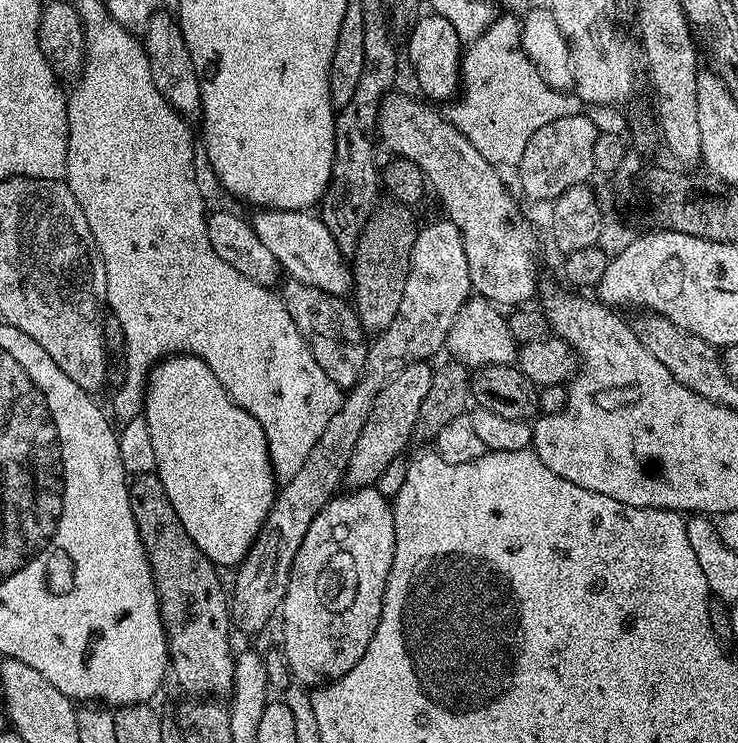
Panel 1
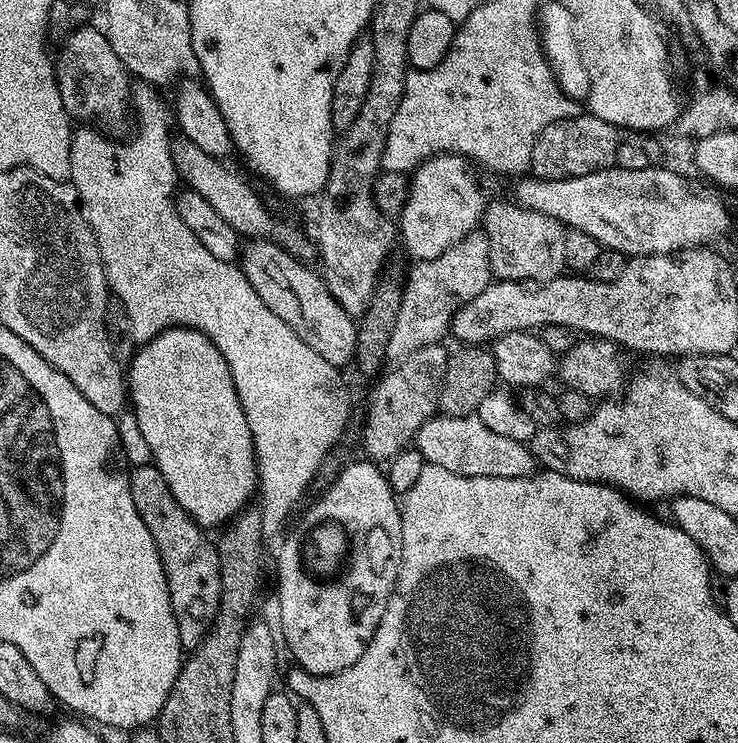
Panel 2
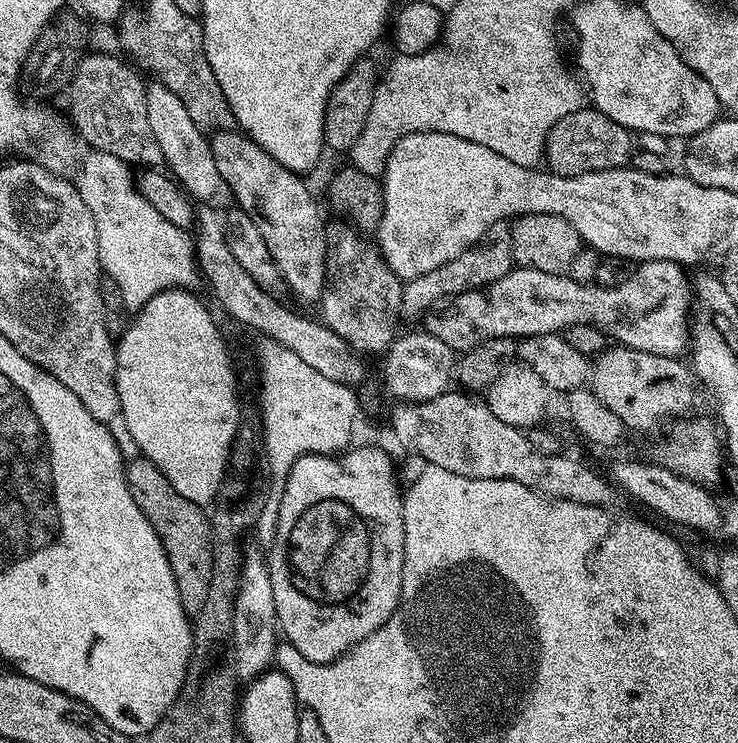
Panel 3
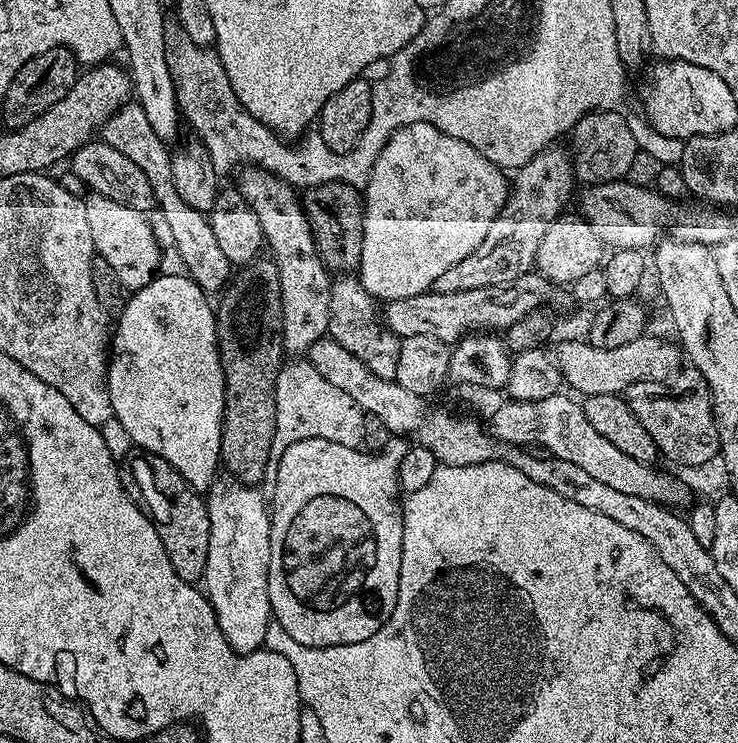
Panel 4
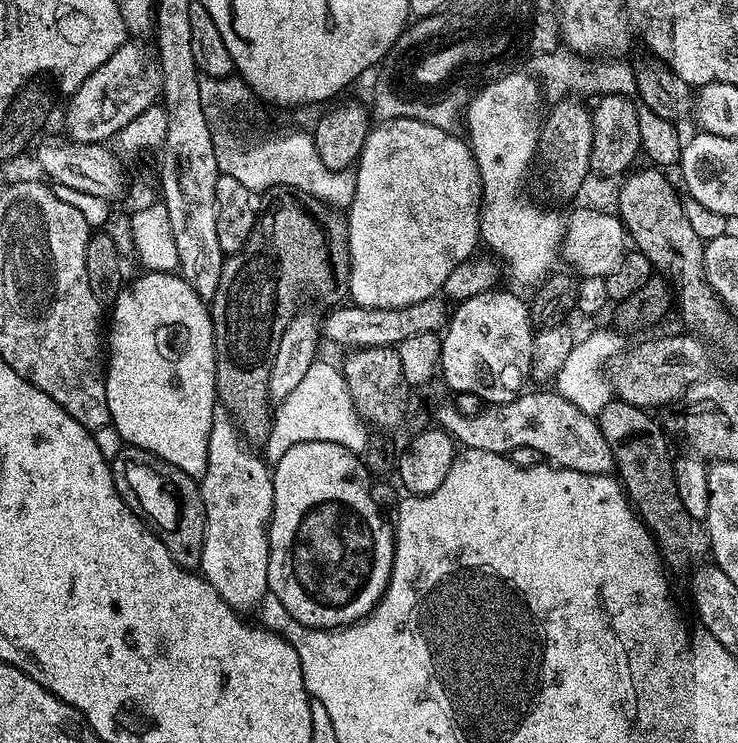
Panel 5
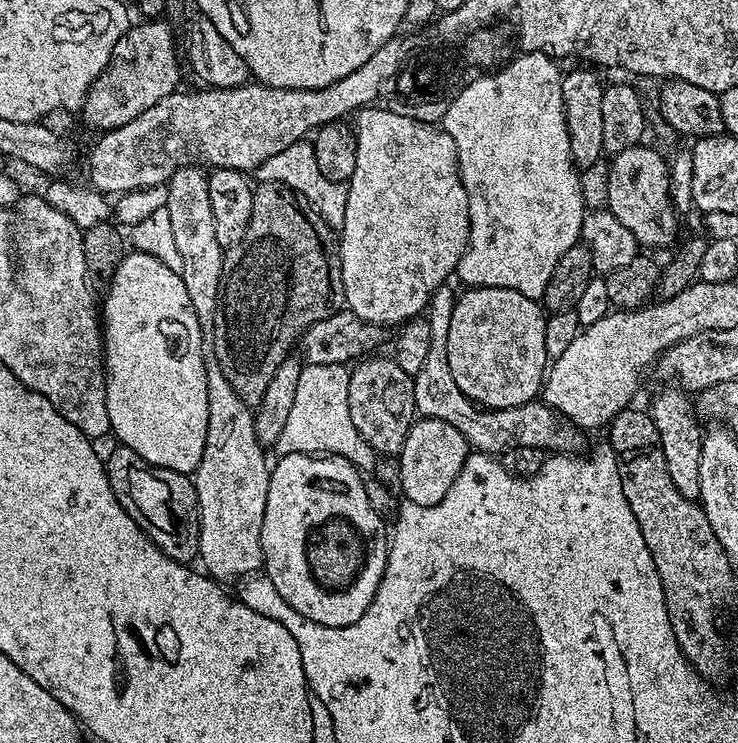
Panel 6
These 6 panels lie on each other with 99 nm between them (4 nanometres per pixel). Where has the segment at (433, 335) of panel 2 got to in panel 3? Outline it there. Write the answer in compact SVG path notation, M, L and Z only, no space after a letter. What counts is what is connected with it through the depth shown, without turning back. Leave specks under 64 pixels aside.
M507 223L490 226L483 240L473 248L467 248L462 254L458 254L458 258L438 266L438 270L430 270L430 274L422 274L407 281L402 294L402 313L405 317L416 315L419 317L435 309L441 302L460 292L468 291L469 288L487 288L489 284L498 282L498 278L512 271L513 267L511 227Z

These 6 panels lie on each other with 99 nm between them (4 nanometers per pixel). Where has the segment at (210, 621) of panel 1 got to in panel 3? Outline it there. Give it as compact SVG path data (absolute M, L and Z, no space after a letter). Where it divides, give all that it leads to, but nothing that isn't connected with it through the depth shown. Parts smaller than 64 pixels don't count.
M143 458L129 460L124 477L130 494L134 494L134 502L138 502L142 514L146 514L150 526L154 526L166 550L182 606L189 614L200 612L202 606L206 606L212 581L212 521L209 513L201 505L190 502L190 498L182 498L182 494L178 494L178 490L170 486L166 474L162 474L162 470L154 466L154 462Z

